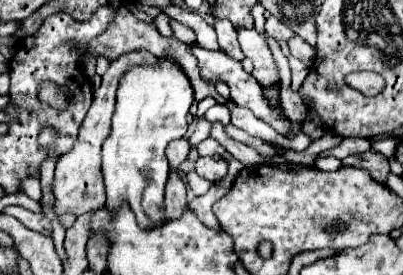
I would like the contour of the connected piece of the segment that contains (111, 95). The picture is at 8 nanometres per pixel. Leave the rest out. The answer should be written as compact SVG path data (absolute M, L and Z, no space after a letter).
M128 51L126 55L120 55L118 59L114 59L108 67L108 71L102 77L102 85L98 91L94 91L94 99L92 99L92 107L86 115L86 119L82 121L82 127L78 131L78 139L74 143L74 147L64 153L58 163L56 163L56 173L54 173L54 183L52 183L52 193L54 193L54 213L76 213L82 215L86 211L92 211L94 207L100 207L106 201L106 193L104 193L104 181L102 181L102 169L100 169L100 151L102 151L102 143L110 133L110 119L114 113L114 103L116 103L116 89L118 89L118 81L124 75L124 71L128 69L128 65L132 63L146 63L146 61L154 61L156 57L148 51Z

